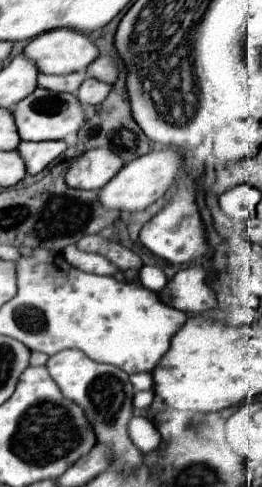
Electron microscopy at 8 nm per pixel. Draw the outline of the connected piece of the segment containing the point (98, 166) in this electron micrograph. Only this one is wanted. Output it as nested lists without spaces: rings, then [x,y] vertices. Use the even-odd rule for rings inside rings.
[[[86,151],[70,163],[70,169],[66,171],[66,185],[72,189],[96,191],[102,189],[118,173],[120,167],[122,161],[112,151]]]

